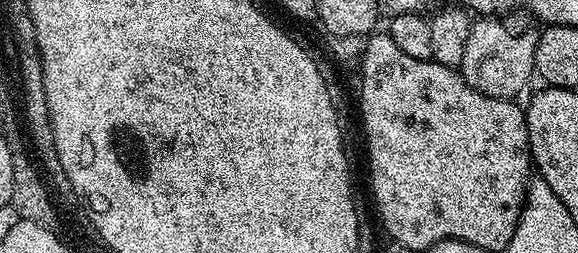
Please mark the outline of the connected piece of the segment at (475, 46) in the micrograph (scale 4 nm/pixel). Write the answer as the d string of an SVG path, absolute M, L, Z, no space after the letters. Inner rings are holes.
M486 16L472 21L472 29L466 38L466 50L462 54L462 62L458 69L462 79L474 90L486 94L490 98L499 100L512 100L528 84L528 79L533 79L536 67L534 66L534 50L536 49L536 36L524 32L524 28L516 18L497 18Z

